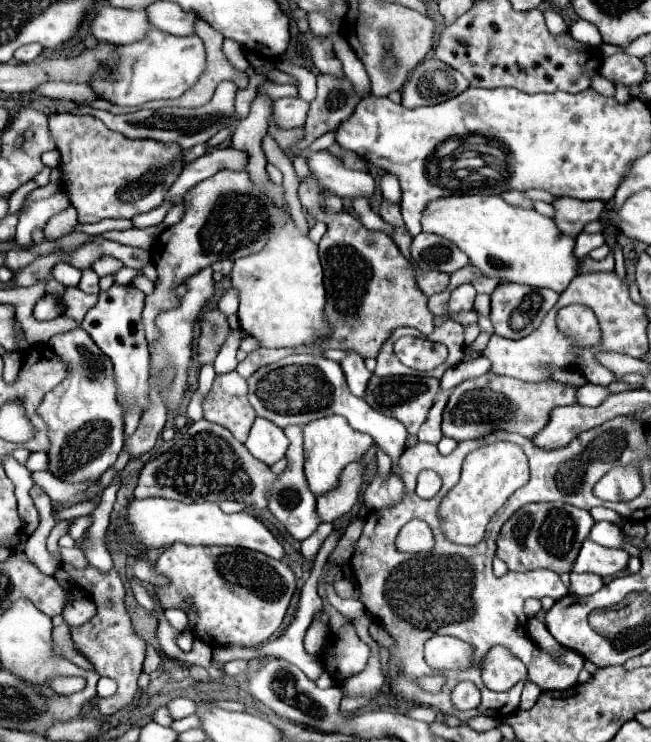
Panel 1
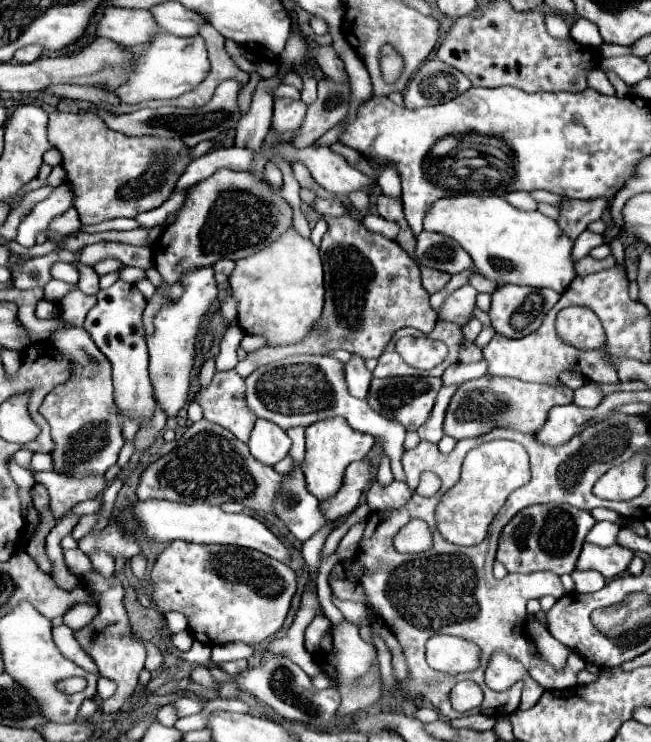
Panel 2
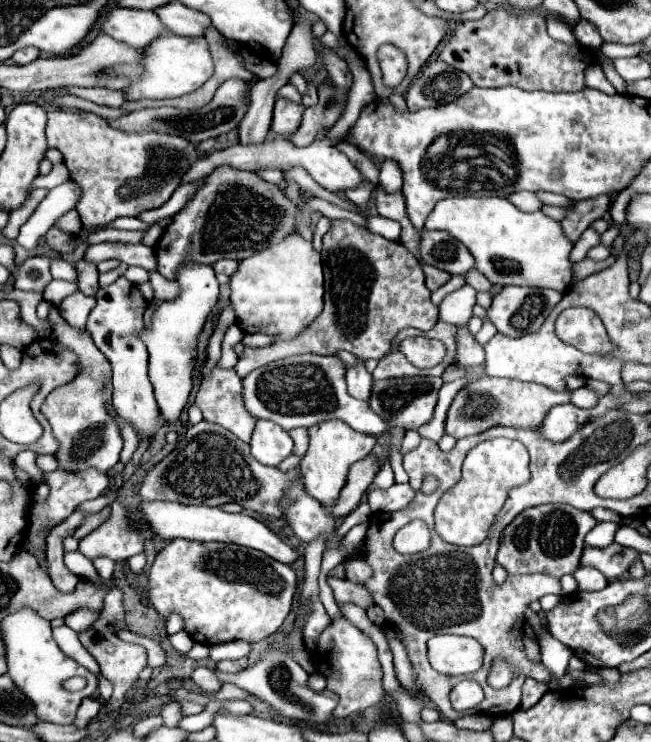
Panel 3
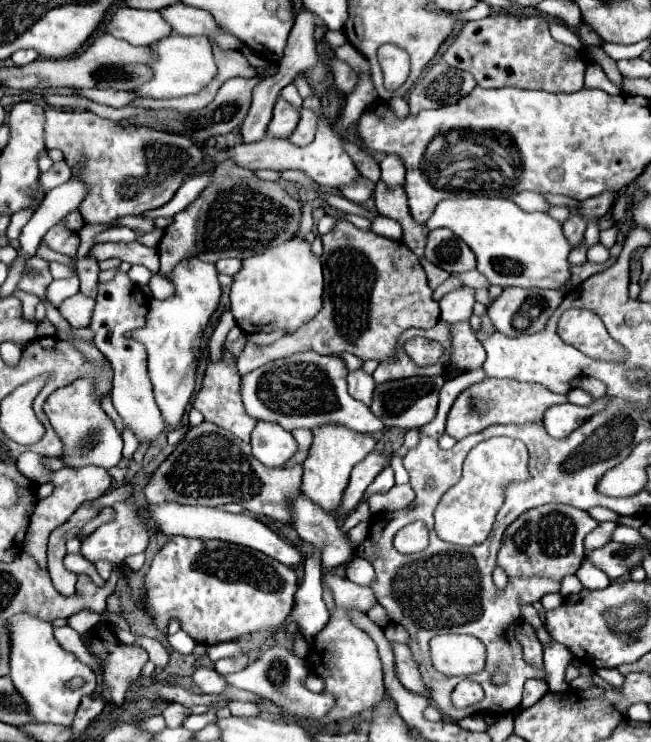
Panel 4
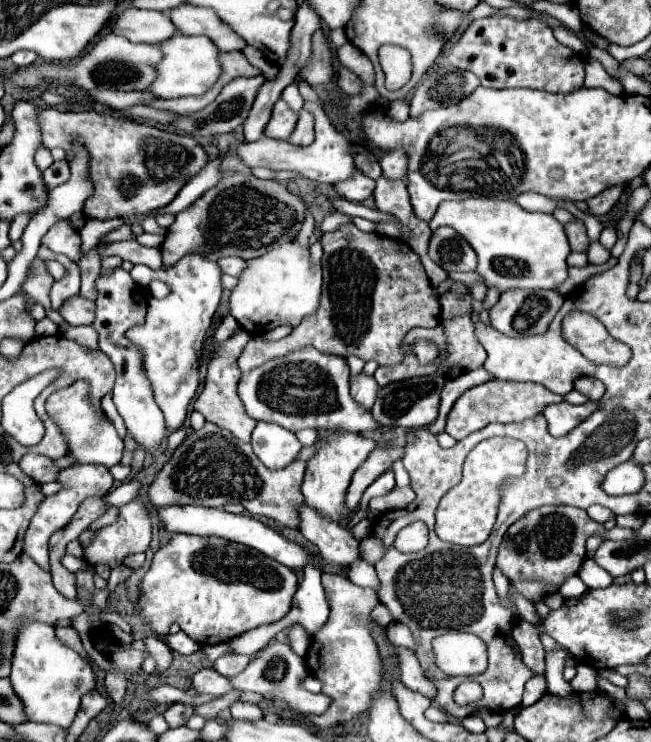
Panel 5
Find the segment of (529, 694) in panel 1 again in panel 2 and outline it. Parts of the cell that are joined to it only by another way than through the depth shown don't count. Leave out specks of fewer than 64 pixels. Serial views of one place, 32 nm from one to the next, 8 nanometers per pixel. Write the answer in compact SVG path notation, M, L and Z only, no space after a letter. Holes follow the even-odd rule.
M524 682L524 690L522 690L522 702L520 702L520 708L524 708L524 710L532 708L532 706L538 702L538 698L542 696L542 692L544 691L545 689L539 685L534 685L534 682Z

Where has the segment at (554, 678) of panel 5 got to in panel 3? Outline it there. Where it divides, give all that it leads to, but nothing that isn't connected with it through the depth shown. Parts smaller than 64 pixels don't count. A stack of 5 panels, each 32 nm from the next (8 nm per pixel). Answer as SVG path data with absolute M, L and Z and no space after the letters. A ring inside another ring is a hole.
M544 632L542 638L538 636L538 644L540 644L540 652L542 652L542 662L554 672L554 678L562 676L572 652L566 646L562 646L560 642L556 642L548 632Z

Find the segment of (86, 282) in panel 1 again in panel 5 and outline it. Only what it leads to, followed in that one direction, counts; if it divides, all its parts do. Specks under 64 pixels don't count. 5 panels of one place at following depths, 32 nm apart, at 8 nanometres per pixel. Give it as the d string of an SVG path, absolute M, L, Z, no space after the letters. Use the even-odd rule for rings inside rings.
M90 250L86 256L82 256L78 260L78 268L80 268L80 278L82 278L82 288L80 288L80 296L96 300L96 278L100 274L100 256L96 254L96 250Z

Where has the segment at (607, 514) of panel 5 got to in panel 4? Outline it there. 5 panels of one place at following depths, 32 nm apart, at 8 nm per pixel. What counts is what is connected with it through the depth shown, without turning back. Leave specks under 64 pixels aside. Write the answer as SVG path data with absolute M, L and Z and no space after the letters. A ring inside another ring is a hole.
M590 508L590 510L588 510L588 514L590 514L594 520L598 520L598 522L606 522L606 520L618 522L618 518L620 518L616 512L606 510L606 508Z

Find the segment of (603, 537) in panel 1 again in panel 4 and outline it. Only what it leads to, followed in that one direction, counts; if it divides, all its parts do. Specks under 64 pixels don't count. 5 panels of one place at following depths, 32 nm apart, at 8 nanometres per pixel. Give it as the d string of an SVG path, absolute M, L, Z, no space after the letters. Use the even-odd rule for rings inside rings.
M602 522L596 530L592 530L586 536L586 550L596 550L596 548L602 548L604 544L608 544L612 540L612 532L616 526L618 526L616 522Z

